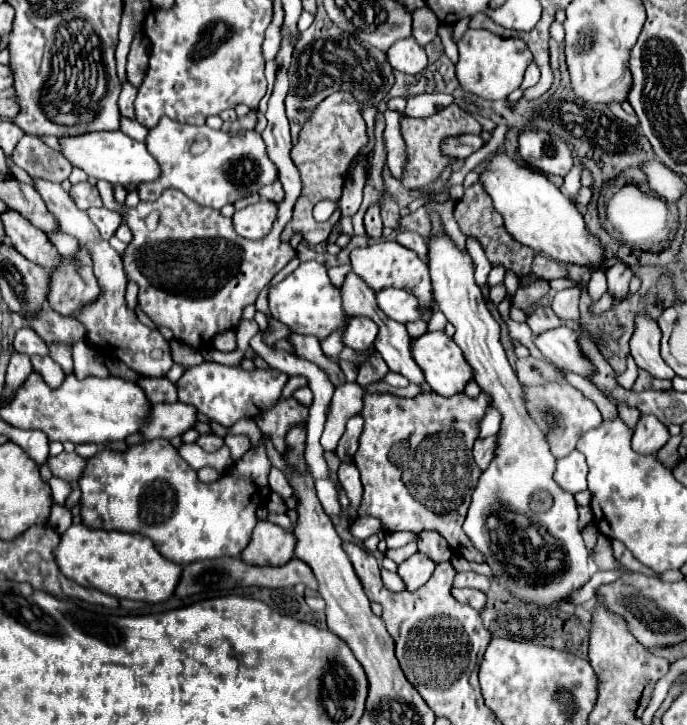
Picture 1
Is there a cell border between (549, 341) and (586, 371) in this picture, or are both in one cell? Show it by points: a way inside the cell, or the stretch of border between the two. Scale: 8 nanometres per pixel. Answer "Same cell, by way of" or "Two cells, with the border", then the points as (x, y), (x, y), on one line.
Same cell, by way of (568, 357)

